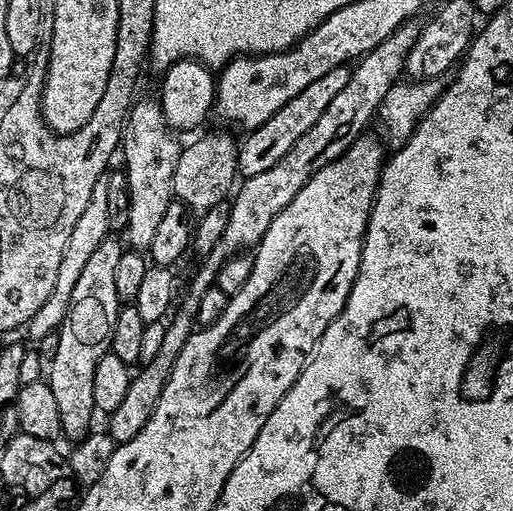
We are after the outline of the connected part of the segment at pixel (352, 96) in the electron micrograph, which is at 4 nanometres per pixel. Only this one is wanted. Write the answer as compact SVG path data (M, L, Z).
M412 19L406 25L397 27L397 31L393 31L393 35L385 39L385 43L358 58L351 69L349 83L345 83L343 90L329 102L329 107L325 107L321 119L317 119L317 123L313 123L313 127L309 127L309 131L305 131L305 135L301 135L301 139L297 139L297 143L293 143L293 147L289 147L289 152L278 163L273 163L269 171L261 171L261 175L242 178L241 184L233 193L235 201L230 202L229 224L225 226L225 235L221 235L217 247L210 249L207 256L202 258L200 265L203 266L196 271L187 298L183 302L178 302L166 326L165 337L157 355L140 368L140 373L136 372L132 376L129 391L125 391L125 399L117 406L117 411L109 414L108 421L111 422L105 429L115 443L133 439L133 435L137 435L141 427L145 427L149 415L153 415L153 407L157 407L157 399L161 395L165 379L181 347L185 347L189 335L196 328L195 316L201 295L205 295L205 291L215 285L215 276L219 274L225 262L240 251L258 246L265 231L269 231L269 223L273 223L273 219L277 219L277 215L281 215L281 211L285 211L285 207L293 203L293 195L297 195L297 191L301 191L301 187L305 187L305 183L309 183L309 179L313 179L317 171L343 156L355 140L364 136L366 129L363 128L378 114L385 95L389 95L392 87L404 76L407 56L415 40L419 38L420 28L420 22Z

